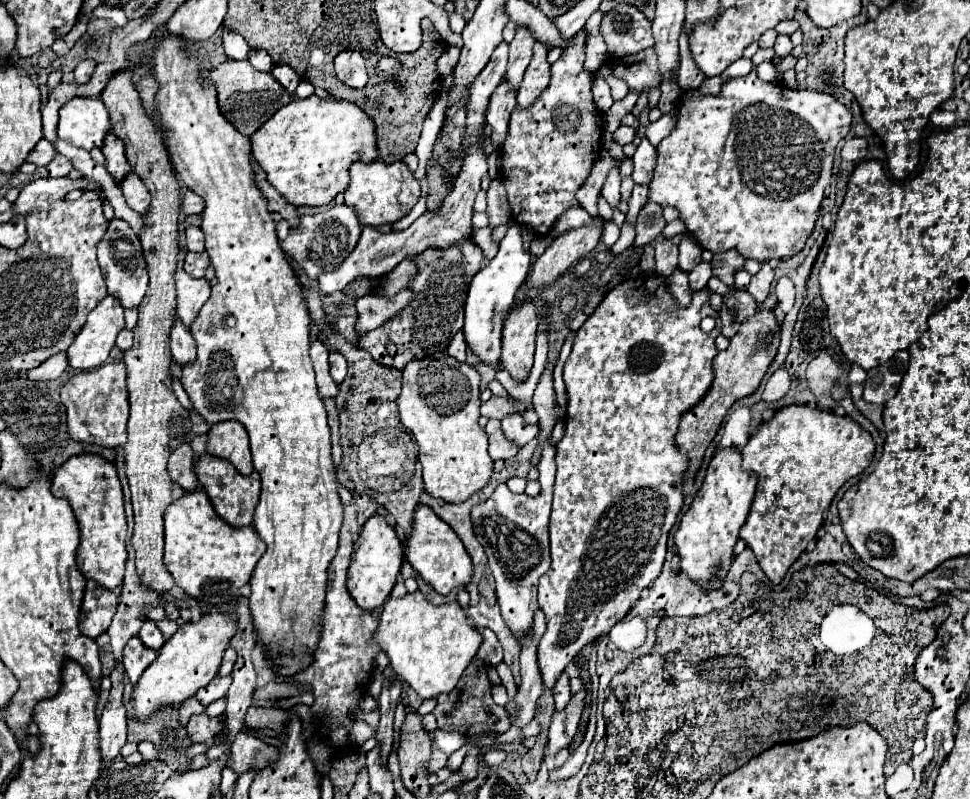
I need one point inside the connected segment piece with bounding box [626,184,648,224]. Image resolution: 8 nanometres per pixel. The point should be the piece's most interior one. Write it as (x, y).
(639, 197)

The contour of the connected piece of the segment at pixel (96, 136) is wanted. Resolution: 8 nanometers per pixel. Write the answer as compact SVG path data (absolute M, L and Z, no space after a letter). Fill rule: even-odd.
M72 98L60 108L58 138L78 148L102 148L104 136L110 132L108 110L102 100Z

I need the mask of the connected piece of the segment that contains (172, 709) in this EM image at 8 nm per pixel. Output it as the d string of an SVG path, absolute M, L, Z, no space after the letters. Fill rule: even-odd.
M182 704L160 706L146 720L136 720L132 710L128 710L128 740L152 742L158 750L156 760L176 768L176 774L192 770L192 758L186 758L186 750L192 746L192 740L180 724L180 706Z

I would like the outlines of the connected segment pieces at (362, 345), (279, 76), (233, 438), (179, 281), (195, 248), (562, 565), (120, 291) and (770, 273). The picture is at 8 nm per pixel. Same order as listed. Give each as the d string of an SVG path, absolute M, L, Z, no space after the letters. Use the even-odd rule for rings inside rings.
M466 238L466 240L462 240L462 242L458 242L458 244L450 246L450 248L426 248L416 258L418 272L414 274L414 278L408 284L408 288L414 292L414 296L410 298L406 308L402 308L398 312L398 316L394 314L380 328L372 330L370 334L364 334L360 338L360 342L358 342L358 348L364 350L364 352L370 352L374 356L374 360L380 362L382 366L390 366L390 368L396 368L396 370L404 370L406 362L410 362L410 360L422 360L422 358L432 356L436 352L446 352L446 348L452 342L452 338L464 326L464 302L466 302L468 286L470 286L470 280L474 278L474 274L482 268L482 262L484 262L482 250L476 246L476 242L472 238ZM386 342L394 342L396 344L396 354L394 356L390 356L386 352Z
M286 64L274 66L270 74L272 74L272 76L274 76L274 80L276 80L276 82L280 82L280 84L290 92L290 94L294 94L294 90L296 90L296 86L298 86L298 82L300 82L300 78L298 78L298 74L296 74L290 66L286 66Z
M226 420L226 422L214 424L208 432L206 450L212 456L232 462L238 468L238 472L244 476L252 474L252 470L254 470L250 446L248 446L248 432L236 420Z
M180 249L178 266L176 266L176 290L178 290L178 318L190 326L192 320L198 316L202 304L210 298L210 282L206 278L194 280L190 274L184 272L185 253Z
M186 226L184 234L186 234L188 252L204 252L204 234L198 226Z
M642 272L638 278L624 278L620 284L616 284L612 290L606 292L604 300L598 304L598 308L592 312L592 316L588 316L588 320L584 322L584 326L576 332L574 336L574 344L572 344L572 352L564 364L564 382L566 382L566 390L568 390L568 408L566 408L566 426L564 426L564 438L560 440L558 448L556 448L556 464L558 464L558 472L556 472L556 484L554 484L554 504L552 504L552 516L550 516L550 554L552 554L552 566L546 572L546 576L540 578L540 586L538 586L538 604L546 614L546 622L548 628L544 632L544 636L540 638L540 646L538 646L538 664L542 670L542 680L546 688L554 688L554 682L558 680L558 676L562 674L562 670L566 668L566 664L592 640L604 636L610 632L610 628L620 622L630 608L636 604L636 600L640 598L640 592L644 588L648 588L662 570L664 564L664 554L666 554L666 540L668 540L668 532L674 526L680 508L684 504L684 472L688 470L688 456L684 452L678 450L674 438L678 432L678 422L682 418L684 412L692 410L710 390L712 380L714 380L714 370L712 370L712 360L718 354L714 340L722 330L720 324L720 316L718 312L710 306L710 290L702 288L698 292L694 292L694 300L688 308L682 308L676 298L670 294L668 282L664 276L658 274L646 274ZM712 316L716 320L716 328L706 334L700 330L700 320Z
M118 218L110 222L104 240L98 244L98 264L102 268L108 294L118 298L122 308L138 308L148 288L148 270L140 240L134 234L134 230L128 226L128 222Z
M764 264L762 270L758 274L752 276L752 282L748 286L748 292L752 294L752 298L762 304L770 292L770 286L772 286L772 280L774 280L774 270L770 268L770 264Z

